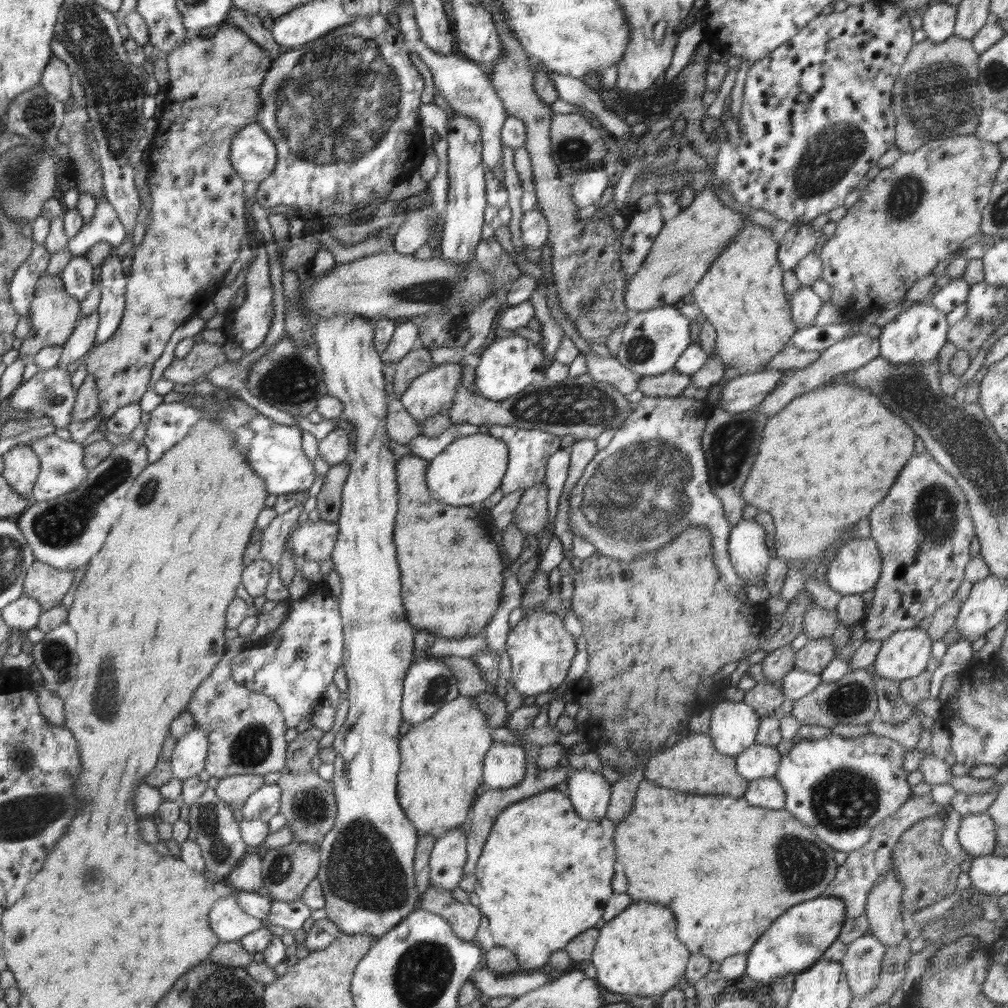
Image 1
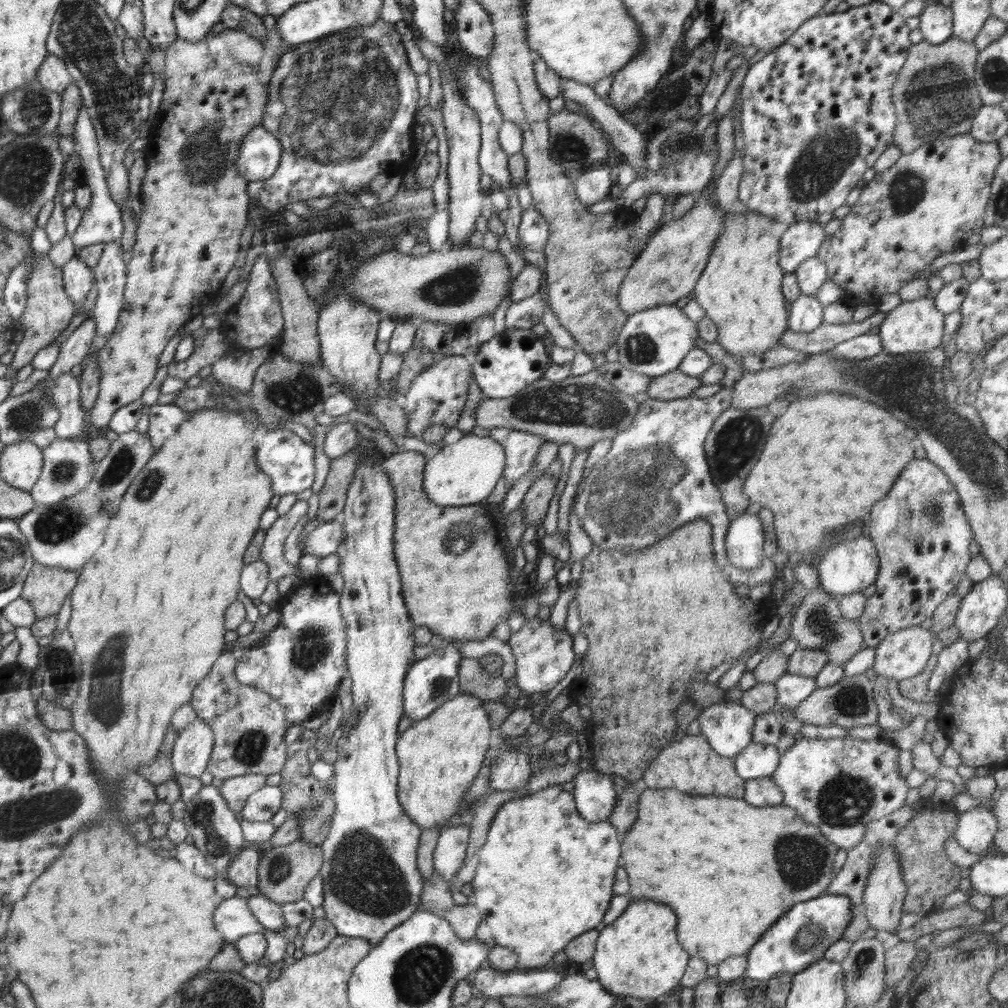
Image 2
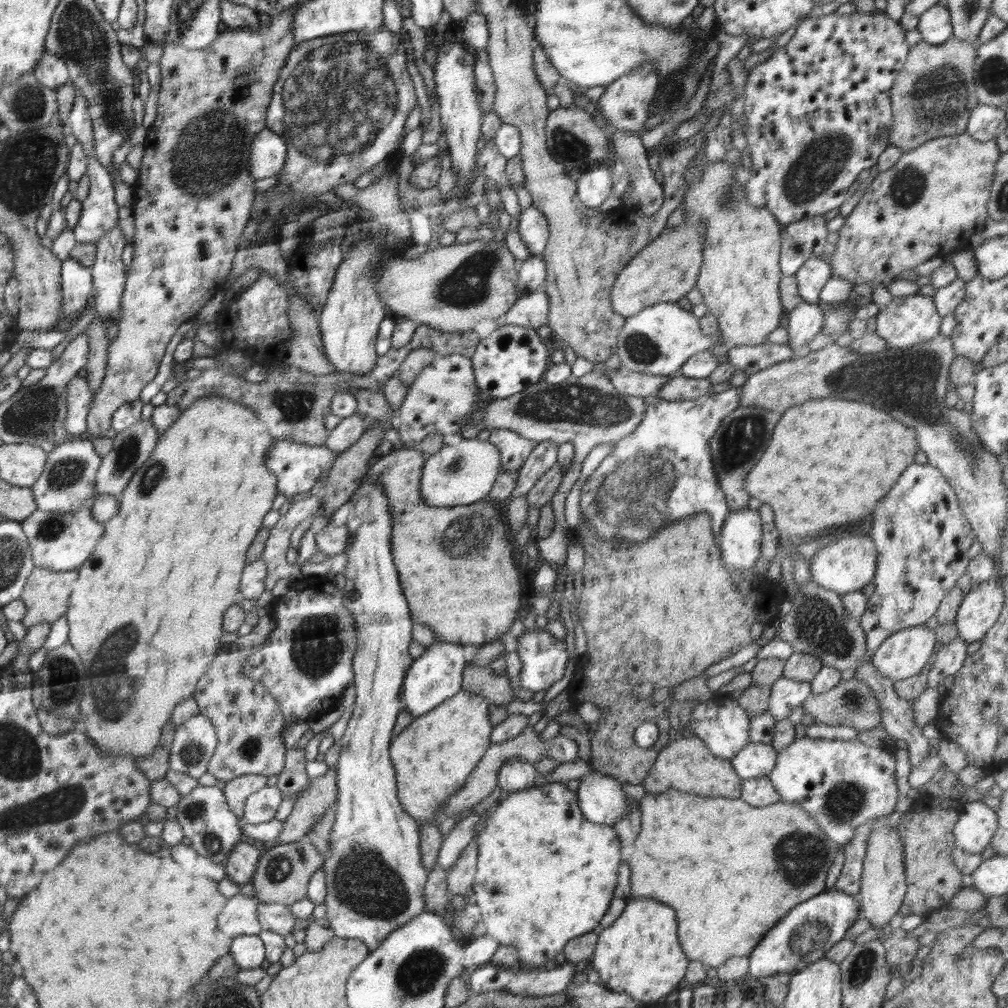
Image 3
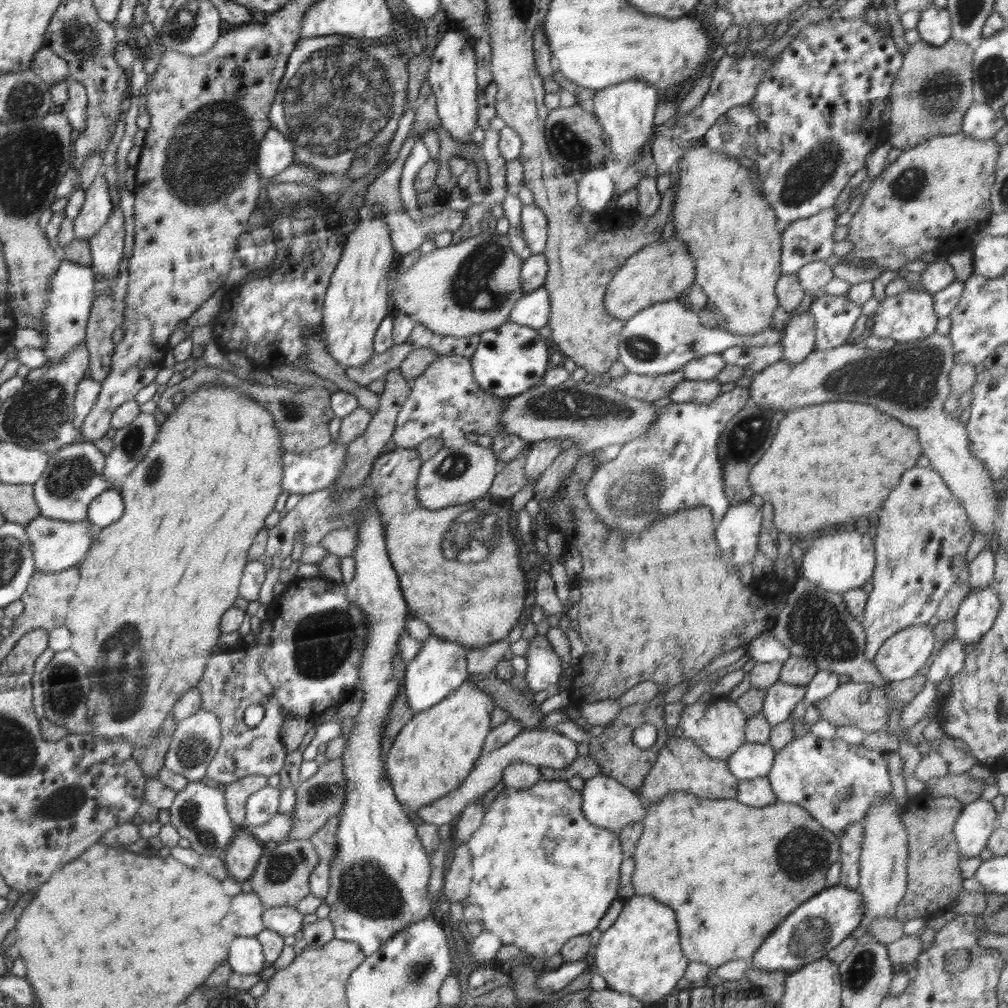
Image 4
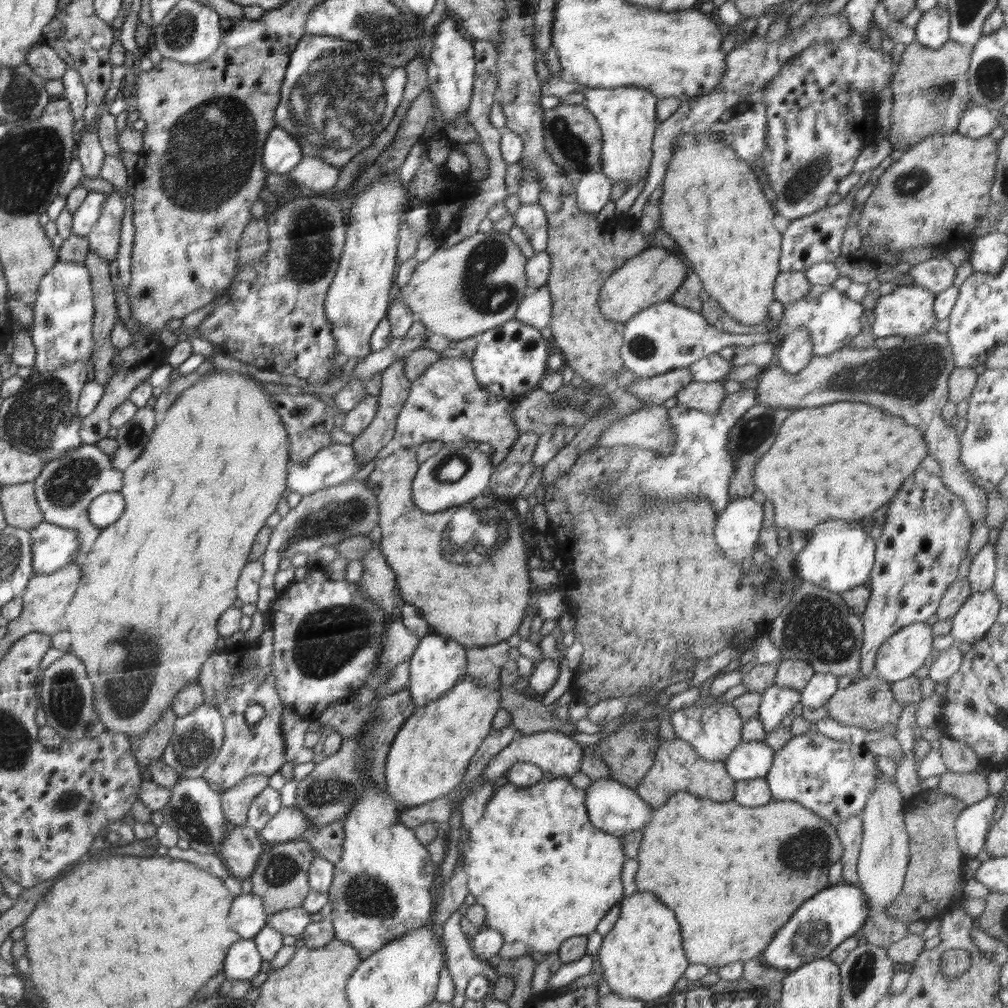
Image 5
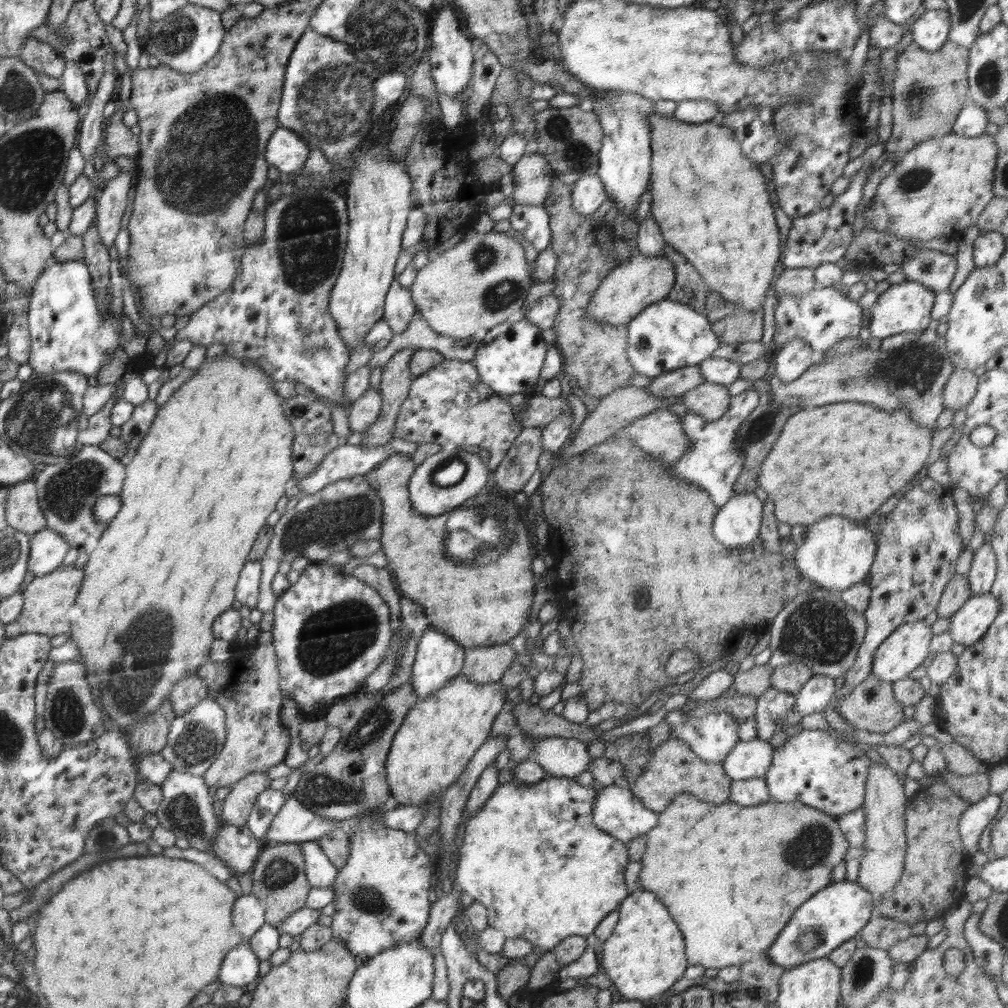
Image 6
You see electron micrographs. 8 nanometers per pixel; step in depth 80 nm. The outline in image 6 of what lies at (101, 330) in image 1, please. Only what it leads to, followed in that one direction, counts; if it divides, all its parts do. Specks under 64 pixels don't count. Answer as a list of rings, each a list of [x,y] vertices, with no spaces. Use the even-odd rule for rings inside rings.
[[[120,169],[119,174],[106,182],[106,188],[98,194],[96,230],[100,240],[107,246],[107,251],[114,245],[122,217],[127,211],[130,184],[132,184],[130,174]]]

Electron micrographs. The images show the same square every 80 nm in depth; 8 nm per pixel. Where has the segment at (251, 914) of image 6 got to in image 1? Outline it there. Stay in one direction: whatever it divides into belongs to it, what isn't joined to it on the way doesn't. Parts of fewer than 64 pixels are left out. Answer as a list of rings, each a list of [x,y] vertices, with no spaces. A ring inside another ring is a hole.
[[[236,894],[220,897],[214,903],[210,912],[210,928],[221,942],[239,941],[258,929],[268,929],[275,937],[281,937],[287,932],[282,926],[266,925],[246,914],[238,904]]]

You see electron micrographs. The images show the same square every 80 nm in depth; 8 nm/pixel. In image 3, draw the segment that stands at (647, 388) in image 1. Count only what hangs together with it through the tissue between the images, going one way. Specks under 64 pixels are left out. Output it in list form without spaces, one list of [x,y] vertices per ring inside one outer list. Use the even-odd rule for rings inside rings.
[[[673,373],[669,382],[657,392],[657,396],[664,401],[690,400],[708,395],[712,387],[713,384],[706,378],[688,378]]]

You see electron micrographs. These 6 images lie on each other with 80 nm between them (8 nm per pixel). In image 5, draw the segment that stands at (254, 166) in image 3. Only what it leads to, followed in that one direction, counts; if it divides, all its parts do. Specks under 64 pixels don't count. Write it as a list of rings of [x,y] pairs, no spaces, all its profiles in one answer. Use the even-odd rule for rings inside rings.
[[[274,127],[268,135],[263,148],[262,164],[267,174],[285,175],[290,172],[302,159],[303,150],[298,141],[290,136],[283,128]]]

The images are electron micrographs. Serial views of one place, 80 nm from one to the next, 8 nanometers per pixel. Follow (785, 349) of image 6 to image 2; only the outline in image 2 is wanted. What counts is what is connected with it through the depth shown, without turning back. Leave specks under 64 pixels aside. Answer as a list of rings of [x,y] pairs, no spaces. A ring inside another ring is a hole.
[[[801,294],[788,306],[788,327],[794,333],[814,333],[822,325],[823,306],[816,295]]]

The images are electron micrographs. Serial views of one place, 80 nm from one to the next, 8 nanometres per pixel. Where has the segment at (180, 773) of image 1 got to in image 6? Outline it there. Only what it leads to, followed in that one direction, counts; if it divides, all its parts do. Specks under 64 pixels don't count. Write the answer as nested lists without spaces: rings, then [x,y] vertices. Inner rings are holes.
[[[208,697],[204,698],[192,710],[174,717],[167,736],[167,744],[159,753],[174,769],[183,770],[194,776],[202,776],[224,747],[226,739],[225,720],[226,714],[220,704],[216,704]]]

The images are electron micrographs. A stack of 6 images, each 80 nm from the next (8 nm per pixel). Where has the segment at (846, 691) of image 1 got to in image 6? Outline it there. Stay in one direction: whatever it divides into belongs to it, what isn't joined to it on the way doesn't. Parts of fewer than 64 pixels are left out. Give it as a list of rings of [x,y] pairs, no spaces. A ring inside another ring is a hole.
[[[871,674],[866,680],[854,687],[834,710],[855,729],[864,729],[876,733],[890,732],[893,728],[906,721],[903,705],[894,697],[891,690],[892,686],[892,683]]]

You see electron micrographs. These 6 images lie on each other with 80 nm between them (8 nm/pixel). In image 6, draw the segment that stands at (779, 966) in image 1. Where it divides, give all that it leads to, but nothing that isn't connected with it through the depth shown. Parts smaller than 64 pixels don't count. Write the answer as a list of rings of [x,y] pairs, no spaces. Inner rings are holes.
[[[856,881],[832,882],[828,888],[814,894],[794,912],[786,928],[768,949],[767,955],[774,964],[786,969],[827,957],[838,946],[856,937],[866,926],[872,914],[873,900],[873,896]]]

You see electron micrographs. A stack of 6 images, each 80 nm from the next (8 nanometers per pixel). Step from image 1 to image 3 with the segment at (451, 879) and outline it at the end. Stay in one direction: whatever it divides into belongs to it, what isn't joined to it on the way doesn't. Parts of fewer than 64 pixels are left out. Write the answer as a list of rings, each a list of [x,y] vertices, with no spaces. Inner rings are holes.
[[[472,814],[464,820],[456,822],[455,827],[444,837],[436,862],[444,871],[448,872],[461,857],[462,850],[473,842],[479,822],[481,824],[481,816]]]

